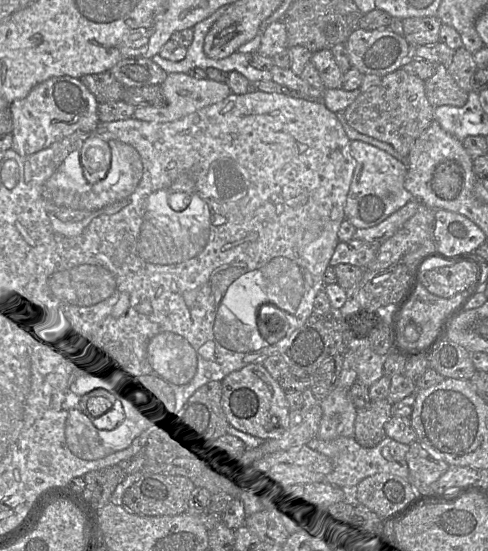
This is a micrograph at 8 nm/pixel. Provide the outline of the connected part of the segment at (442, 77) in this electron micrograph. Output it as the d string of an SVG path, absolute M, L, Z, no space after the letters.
M438 64L434 75L425 81L425 93L435 108L443 105L461 107L469 97L469 93L457 84L448 67L443 64Z

